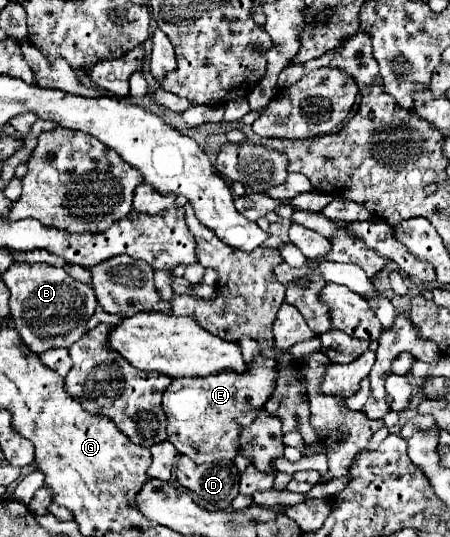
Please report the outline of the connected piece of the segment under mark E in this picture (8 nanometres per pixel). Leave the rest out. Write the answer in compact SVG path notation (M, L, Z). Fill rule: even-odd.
M256 352L252 362L246 364L246 372L236 373L232 370L224 370L206 378L184 378L184 380L172 380L172 384L166 388L162 398L162 410L166 412L168 420L168 440L174 444L178 454L190 456L194 462L204 464L220 458L234 458L238 454L240 446L240 432L258 416L258 410L266 404L266 400L272 396L276 386L276 368L278 358L268 356L266 352Z

